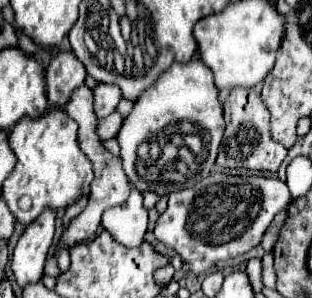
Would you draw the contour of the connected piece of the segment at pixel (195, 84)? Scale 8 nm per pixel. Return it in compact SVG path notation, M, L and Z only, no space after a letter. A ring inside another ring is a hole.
M193 59L185 65L171 65L165 73L161 73L157 77L157 83L151 85L149 89L145 89L141 93L141 97L135 101L131 113L123 119L123 125L117 133L117 143L121 147L119 157L123 163L123 171L129 177L131 185L135 189L139 189L141 193L145 191L163 191L163 187L155 187L147 181L143 181L137 171L135 171L135 161L137 161L137 145L141 141L153 139L157 133L161 133L167 125L171 123L181 123L181 121L189 121L193 125L199 125L205 131L205 137L209 139L207 143L207 153L217 153L217 147L221 143L223 137L223 129L225 129L225 121L223 121L223 109L217 97L217 87L213 85L213 73L209 73L209 69L205 69L205 63L201 59Z

